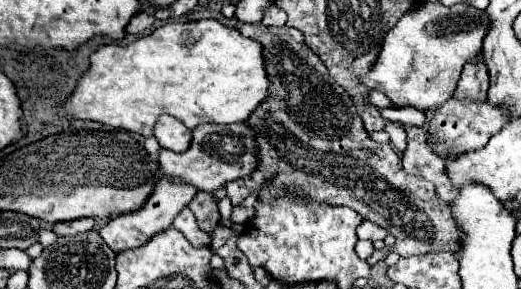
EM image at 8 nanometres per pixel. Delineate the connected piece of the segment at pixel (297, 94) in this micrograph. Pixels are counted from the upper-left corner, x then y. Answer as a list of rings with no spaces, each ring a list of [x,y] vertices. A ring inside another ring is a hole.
[[[261,22],[243,24],[239,32],[263,44],[271,94],[247,120],[257,134],[259,168],[225,186],[231,202],[241,204],[251,192],[269,202],[285,190],[299,190],[299,194],[309,194],[313,204],[349,206],[365,220],[383,226],[395,236],[391,248],[385,246],[381,254],[367,258],[369,266],[383,260],[389,252],[397,252],[401,258],[441,250],[457,254],[461,230],[447,202],[437,198],[435,186],[429,180],[407,176],[401,170],[401,160],[391,150],[391,144],[369,140],[349,94],[309,50],[303,34],[295,28],[263,26]],[[267,178],[273,178],[273,182],[265,184]]]

